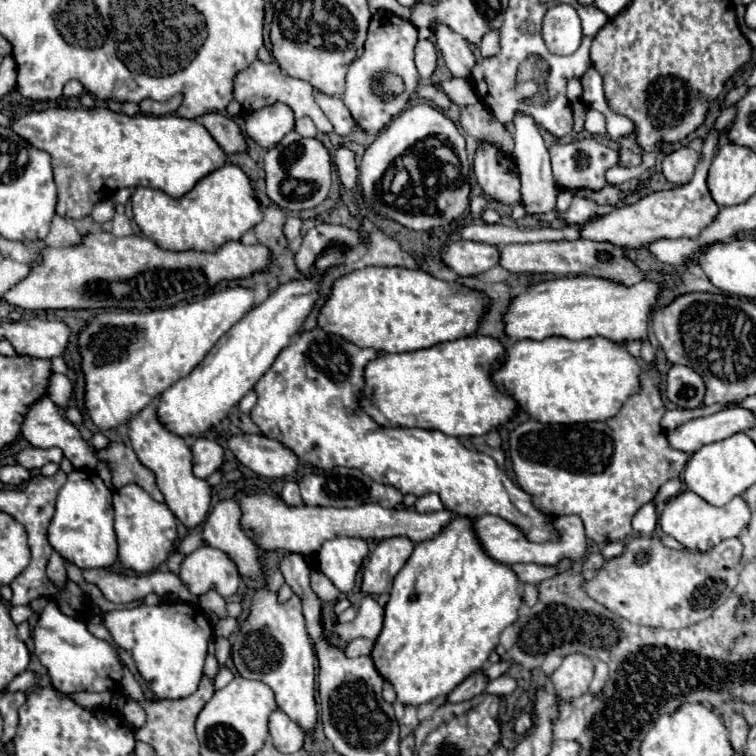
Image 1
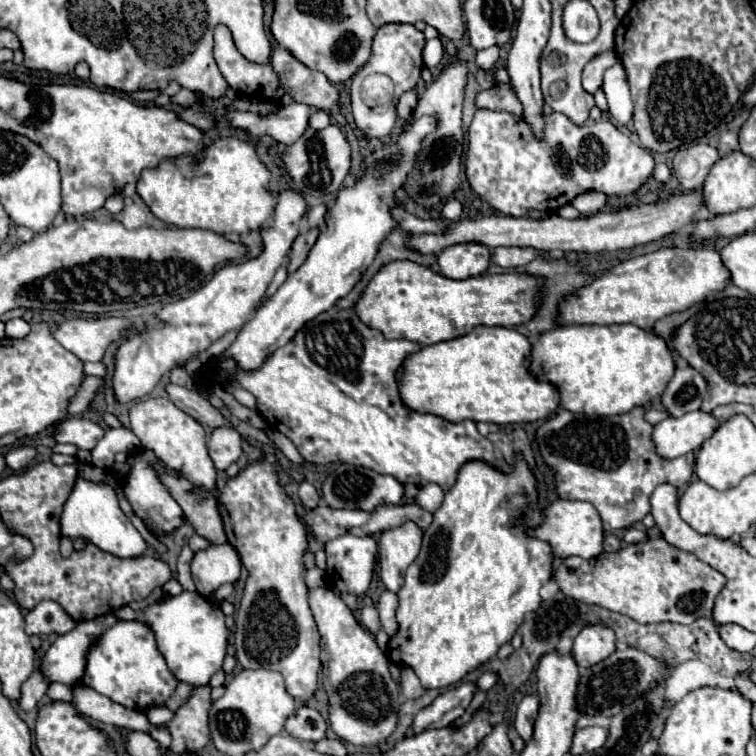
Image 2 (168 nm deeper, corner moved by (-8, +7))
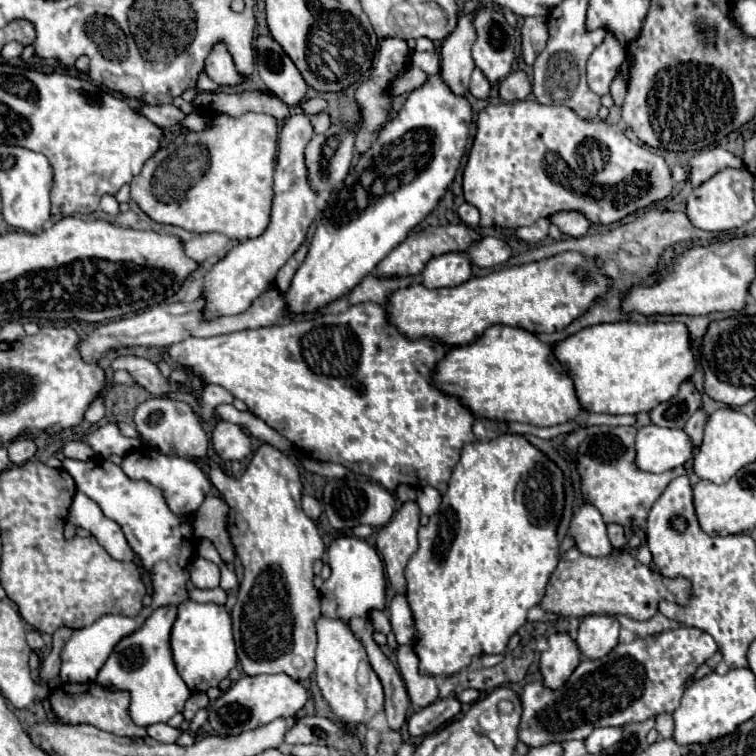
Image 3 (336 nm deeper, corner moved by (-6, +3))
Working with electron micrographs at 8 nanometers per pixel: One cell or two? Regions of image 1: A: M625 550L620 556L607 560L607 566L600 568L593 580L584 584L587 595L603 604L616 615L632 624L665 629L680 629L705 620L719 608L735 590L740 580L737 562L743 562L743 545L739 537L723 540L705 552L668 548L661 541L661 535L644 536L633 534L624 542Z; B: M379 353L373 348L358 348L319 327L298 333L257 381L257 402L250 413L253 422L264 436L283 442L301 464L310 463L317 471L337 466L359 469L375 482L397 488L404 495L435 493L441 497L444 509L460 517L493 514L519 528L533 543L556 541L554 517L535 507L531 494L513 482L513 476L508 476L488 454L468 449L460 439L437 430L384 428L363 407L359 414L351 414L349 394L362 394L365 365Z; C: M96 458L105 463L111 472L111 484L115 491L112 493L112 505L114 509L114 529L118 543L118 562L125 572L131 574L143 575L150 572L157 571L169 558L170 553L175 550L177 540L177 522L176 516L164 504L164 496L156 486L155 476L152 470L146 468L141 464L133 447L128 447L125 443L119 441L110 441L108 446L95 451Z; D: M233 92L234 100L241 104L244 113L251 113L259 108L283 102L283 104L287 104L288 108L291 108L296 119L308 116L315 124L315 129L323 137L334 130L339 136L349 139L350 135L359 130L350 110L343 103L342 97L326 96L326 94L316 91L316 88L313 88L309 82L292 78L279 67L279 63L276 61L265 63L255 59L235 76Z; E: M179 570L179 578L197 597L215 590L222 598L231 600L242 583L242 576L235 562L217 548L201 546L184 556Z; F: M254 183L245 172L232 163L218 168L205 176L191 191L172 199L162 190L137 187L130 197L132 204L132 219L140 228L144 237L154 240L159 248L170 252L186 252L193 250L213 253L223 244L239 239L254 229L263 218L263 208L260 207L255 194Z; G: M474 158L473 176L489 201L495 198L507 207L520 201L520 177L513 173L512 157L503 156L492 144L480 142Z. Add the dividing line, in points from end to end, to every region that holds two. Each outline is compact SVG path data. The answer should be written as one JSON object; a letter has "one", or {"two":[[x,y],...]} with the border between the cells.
{"A":"one","B":"one","C":{"two":[[115,489],[127,483],[136,483],[155,499],[163,503]]},"D":{"two":[[316,91],[315,102],[334,129]]},"E":"one","F":"one","G":"one"}

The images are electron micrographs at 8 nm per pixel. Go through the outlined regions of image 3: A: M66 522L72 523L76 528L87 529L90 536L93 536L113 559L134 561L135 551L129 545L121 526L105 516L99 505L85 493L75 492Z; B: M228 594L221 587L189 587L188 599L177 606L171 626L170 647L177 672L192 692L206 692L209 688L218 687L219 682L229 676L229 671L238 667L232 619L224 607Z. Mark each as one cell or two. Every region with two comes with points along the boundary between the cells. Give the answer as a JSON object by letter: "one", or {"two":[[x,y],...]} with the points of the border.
{"A":"one","B":{"two":[[188,598],[197,602],[213,602],[223,606]]}}

